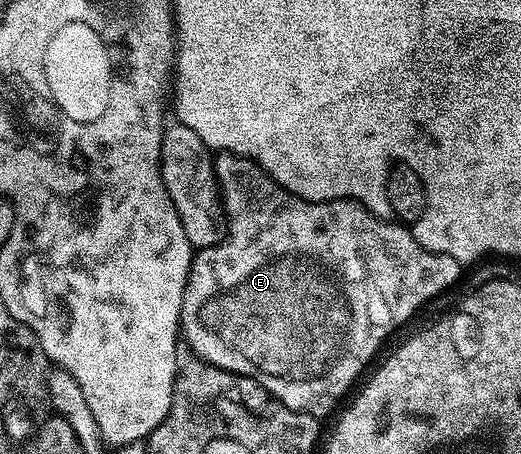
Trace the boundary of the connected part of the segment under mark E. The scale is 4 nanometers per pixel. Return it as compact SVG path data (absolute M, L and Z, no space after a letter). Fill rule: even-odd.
M243 183L233 185L225 185L221 188L222 214L225 216L225 234L223 239L212 247L201 247L194 252L191 260L191 271L187 274L187 288L183 294L183 304L181 305L181 317L179 318L179 326L181 328L182 338L187 339L186 346L198 356L199 359L205 360L207 363L217 365L226 371L232 371L238 375L247 375L250 379L256 379L262 387L270 392L275 399L279 399L287 408L291 403L323 403L323 395L319 395L319 391L331 391L331 387L343 387L343 383L347 383L347 379L352 379L355 383L365 373L364 369L359 367L359 363L370 366L374 360L373 357L383 343L383 339L387 338L391 331L395 331L418 307L423 307L430 301L434 295L442 293L446 287L451 287L459 279L459 271L461 264L453 257L449 257L445 253L425 253L422 247L419 251L411 251L411 245L405 245L405 233L408 228L406 226L395 231L361 231L359 227L355 227L355 200L354 199L331 199L327 203L307 202L307 211L309 211L309 219L311 219L311 229L309 231L301 231L301 225L293 225L295 229L291 229L291 225L287 225L287 219L283 219L281 225L273 225L271 223L271 215L269 209L265 213L263 207L257 207L257 203L253 203L253 199L249 199L247 189L243 187ZM383 259L419 259L419 263L383 263ZM323 267L327 267L327 271L335 271L335 275L339 275L339 279L343 279L343 283L347 283L347 287L327 287L327 295L331 295L331 291L335 291L335 295L331 295L331 299L351 299L351 311L355 311L355 323L291 323L291 291L323 291ZM263 375L283 375L283 379L263 379Z

